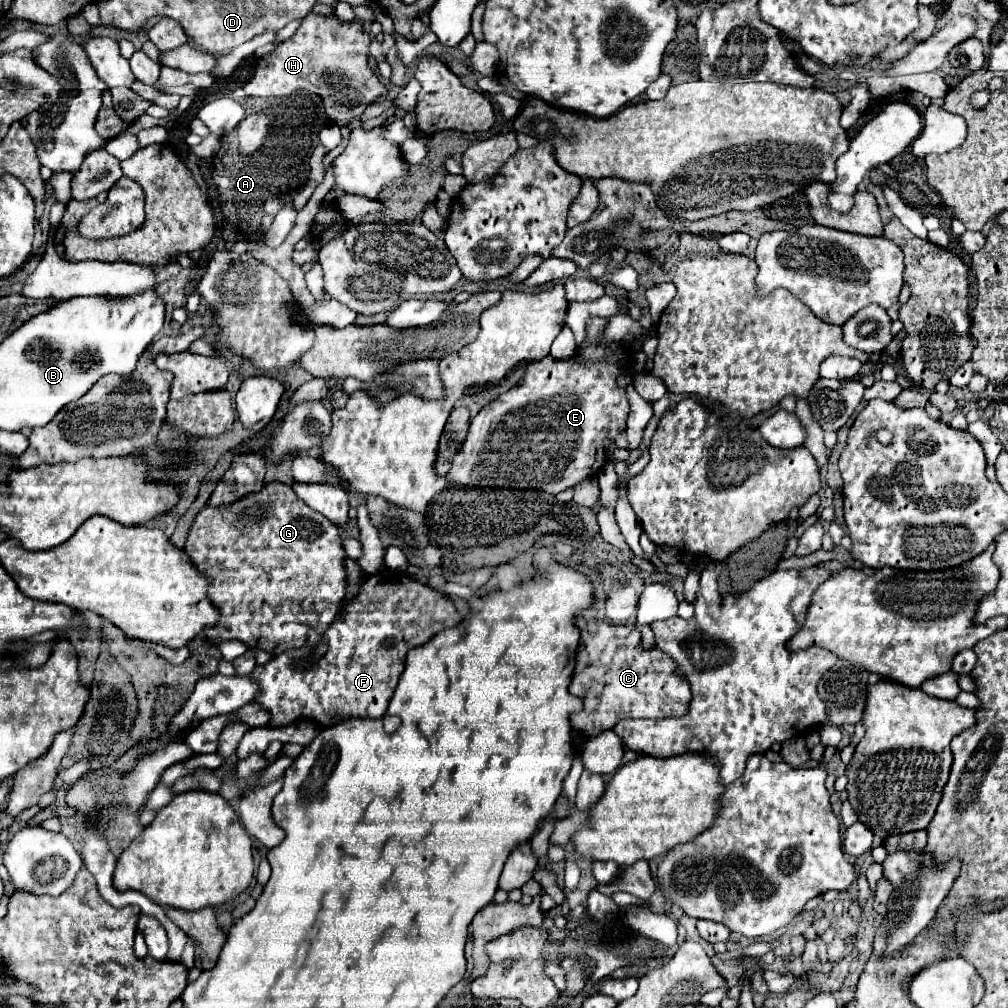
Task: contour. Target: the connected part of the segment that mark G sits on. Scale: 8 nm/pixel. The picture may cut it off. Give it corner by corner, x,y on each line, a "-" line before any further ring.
279,481
265,483
261,491
245,495
235,503
223,503
223,507
205,505
191,523
185,551
201,573
213,577
209,597
221,611
221,619
207,631
211,641
239,639
247,647
263,649
273,655
299,649
305,645
311,627
317,631
327,629
343,599
347,575
343,569
345,553
339,529
325,515
307,507
289,485

